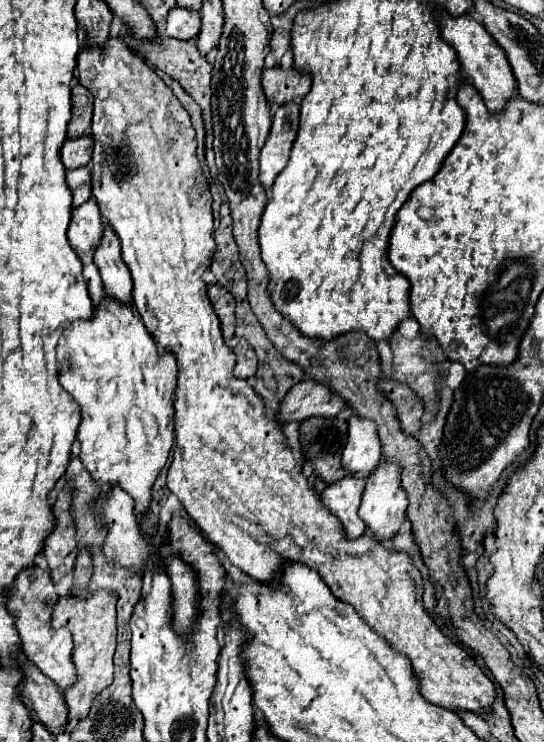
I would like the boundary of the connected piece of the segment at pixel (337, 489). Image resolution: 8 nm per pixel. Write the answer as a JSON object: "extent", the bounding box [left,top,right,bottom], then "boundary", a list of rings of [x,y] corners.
{"extent":[321,476,365,538],"boundary":[[[345,476],[343,480],[329,484],[321,494],[323,506],[329,508],[341,520],[347,538],[359,538],[365,532],[365,524],[357,514],[363,490],[365,490],[363,478]]]}

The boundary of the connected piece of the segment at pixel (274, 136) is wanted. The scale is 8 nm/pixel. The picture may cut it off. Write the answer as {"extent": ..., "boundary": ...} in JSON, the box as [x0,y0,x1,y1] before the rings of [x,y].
{"extent":[259,102,299,192],"boundary":[[[291,102],[289,106],[281,106],[275,110],[269,138],[267,138],[267,142],[259,154],[259,182],[267,192],[271,190],[275,176],[285,168],[285,162],[289,160],[289,150],[291,150],[293,138],[297,134],[297,126],[299,126],[299,104],[297,102]]]}

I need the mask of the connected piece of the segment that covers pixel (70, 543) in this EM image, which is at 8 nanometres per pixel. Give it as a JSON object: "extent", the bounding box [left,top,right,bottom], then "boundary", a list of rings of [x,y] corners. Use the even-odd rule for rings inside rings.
{"extent":[41,486,77,584],"boundary":[[[65,486],[59,492],[57,502],[53,504],[53,516],[55,516],[55,528],[47,536],[41,554],[47,558],[51,580],[57,584],[65,574],[69,574],[73,570],[75,556],[77,556],[69,486]]]}

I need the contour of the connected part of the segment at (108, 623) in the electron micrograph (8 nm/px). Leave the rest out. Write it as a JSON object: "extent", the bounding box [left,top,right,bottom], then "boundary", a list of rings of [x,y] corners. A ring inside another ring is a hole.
{"extent":[53,590,117,722],"boundary":[[[97,590],[91,596],[63,596],[53,610],[53,628],[67,628],[73,636],[73,664],[77,670],[77,682],[71,684],[65,692],[65,704],[69,710],[69,722],[85,720],[91,710],[95,696],[111,686],[113,682],[113,652],[115,652],[115,602],[117,594],[109,590]]]}

